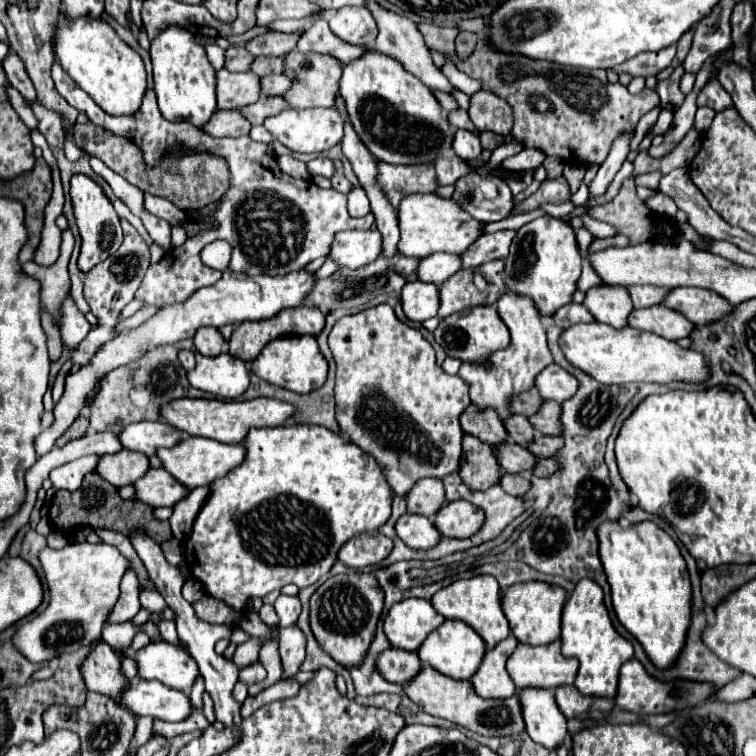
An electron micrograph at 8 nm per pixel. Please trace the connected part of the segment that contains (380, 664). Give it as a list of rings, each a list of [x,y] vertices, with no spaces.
[[[385,649],[381,657],[377,657],[377,671],[391,683],[405,683],[413,679],[421,669],[421,661],[417,653],[401,651],[401,649]]]

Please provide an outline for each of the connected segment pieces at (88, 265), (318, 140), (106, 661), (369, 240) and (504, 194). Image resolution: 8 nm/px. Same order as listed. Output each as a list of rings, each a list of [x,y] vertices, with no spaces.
[[[73,175],[69,195],[71,195],[71,203],[73,203],[75,223],[77,223],[77,229],[81,235],[81,253],[77,259],[77,267],[83,273],[87,273],[97,263],[105,261],[109,255],[113,255],[119,249],[119,245],[123,241],[123,233],[121,233],[119,217],[117,217],[113,205],[105,197],[103,189],[95,181],[91,181],[87,175]]]
[[[331,107],[331,109],[287,109],[279,115],[267,117],[263,125],[267,127],[267,131],[273,133],[273,137],[277,141],[281,141],[291,151],[321,153],[321,151],[327,151],[341,143],[345,119],[341,117],[341,113],[335,107]]]
[[[97,643],[93,647],[81,667],[81,673],[89,691],[115,701],[121,697],[121,689],[129,685],[129,679],[121,673],[121,657],[107,643]]]
[[[343,231],[335,235],[331,259],[341,267],[359,269],[381,255],[383,237],[379,231]]]
[[[465,175],[455,183],[453,201],[457,201],[477,221],[501,221],[515,209],[513,195],[501,177]]]

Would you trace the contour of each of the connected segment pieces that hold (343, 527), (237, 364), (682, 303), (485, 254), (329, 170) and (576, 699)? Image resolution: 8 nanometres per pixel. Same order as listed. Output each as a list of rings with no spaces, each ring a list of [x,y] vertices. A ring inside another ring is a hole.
[[[281,425],[281,427],[265,427],[265,429],[251,429],[247,439],[245,439],[245,449],[247,449],[247,457],[243,461],[243,465],[239,465],[237,469],[233,469],[227,477],[217,479],[211,485],[211,495],[207,499],[207,503],[203,505],[201,513],[197,515],[195,523],[193,523],[193,533],[189,535],[187,543],[185,543],[185,551],[187,551],[187,565],[191,575],[203,583],[207,595],[227,603],[231,609],[245,613],[247,611],[247,601],[253,597],[265,597],[267,593],[281,589],[289,583],[295,583],[297,587],[309,587],[313,585],[319,577],[323,577],[325,573],[329,573],[329,569],[333,567],[333,563],[337,561],[337,553],[341,549],[341,545],[345,545],[345,541],[349,541],[353,535],[357,533],[365,533],[365,531],[377,531],[381,525],[387,523],[387,519],[391,517],[391,501],[393,501],[393,493],[391,487],[385,479],[383,467],[375,461],[373,455],[365,453],[361,447],[357,447],[351,441],[345,441],[341,435],[319,427],[319,425]]]
[[[197,353],[197,365],[187,373],[189,383],[195,389],[213,393],[221,399],[235,399],[249,387],[249,371],[243,361],[231,353],[217,357],[203,357]]]
[[[677,287],[677,289],[673,289],[665,297],[663,305],[683,313],[695,325],[717,323],[723,317],[731,315],[733,309],[735,309],[721,295],[711,293],[709,289],[697,289],[697,287]]]
[[[497,231],[497,233],[485,233],[481,235],[463,255],[463,269],[479,267],[485,261],[493,259],[505,259],[509,255],[509,245],[513,241],[517,231]]]
[[[317,157],[307,163],[307,171],[311,177],[333,177],[333,161],[327,157]]]
[[[559,685],[555,689],[555,701],[567,719],[575,719],[591,709],[593,697],[585,697],[573,685]]]

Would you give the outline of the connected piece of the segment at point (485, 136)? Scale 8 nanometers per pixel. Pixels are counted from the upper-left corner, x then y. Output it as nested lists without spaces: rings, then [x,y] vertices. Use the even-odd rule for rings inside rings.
[[[483,131],[481,133],[481,145],[483,145],[483,149],[493,151],[495,147],[499,147],[503,143],[505,143],[505,137],[503,135],[497,135],[497,133],[491,133],[491,131]]]

